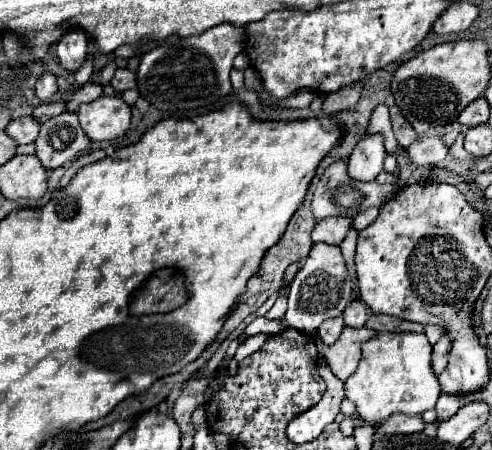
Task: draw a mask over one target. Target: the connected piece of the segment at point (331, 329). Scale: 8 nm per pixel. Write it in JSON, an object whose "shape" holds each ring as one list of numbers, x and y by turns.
{"shape":[[335,317,335,319,327,319,327,321,323,321,321,323,321,327,317,329,317,333,319,333,319,337,321,337,321,341,325,343,325,345,331,345,331,343,335,343,337,339,339,339,339,335,341,335,341,331,343,331,343,317]]}

